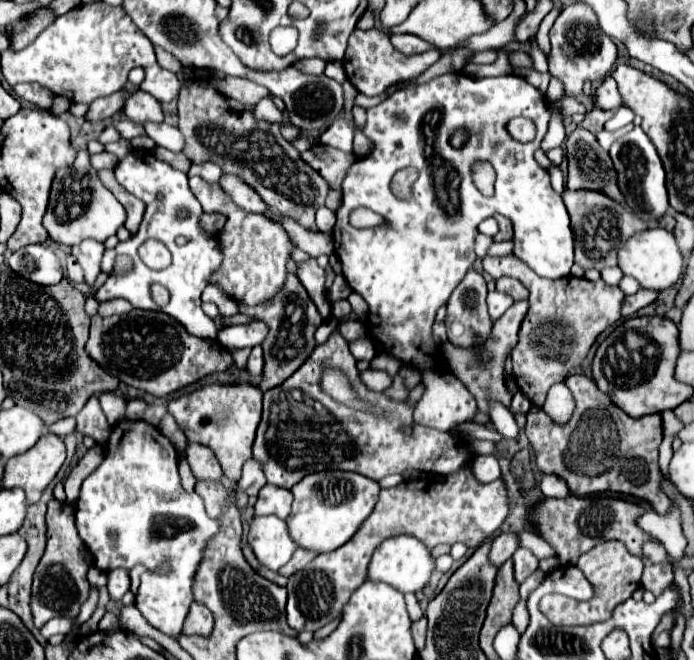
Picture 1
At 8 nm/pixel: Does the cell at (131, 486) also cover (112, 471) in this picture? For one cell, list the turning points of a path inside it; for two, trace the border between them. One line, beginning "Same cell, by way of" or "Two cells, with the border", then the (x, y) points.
Same cell, by way of (123, 472)

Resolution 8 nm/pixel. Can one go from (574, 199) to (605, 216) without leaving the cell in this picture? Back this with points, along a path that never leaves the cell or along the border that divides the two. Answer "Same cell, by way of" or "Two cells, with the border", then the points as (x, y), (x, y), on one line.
Same cell, by way of (590, 210)

